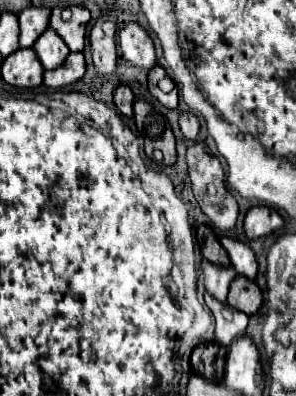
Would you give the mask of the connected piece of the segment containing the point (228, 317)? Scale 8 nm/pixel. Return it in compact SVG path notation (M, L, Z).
M209 292L205 294L205 302L215 318L215 342L229 346L237 336L245 334L247 320L249 320L245 312L231 308L227 302L215 300Z

